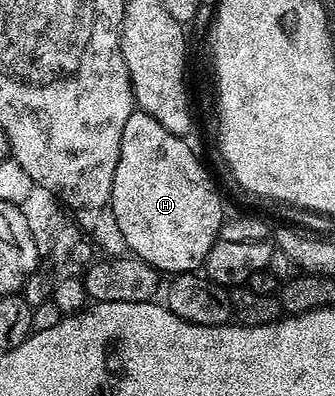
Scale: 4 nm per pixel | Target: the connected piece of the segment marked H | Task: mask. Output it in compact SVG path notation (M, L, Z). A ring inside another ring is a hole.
M135 109L123 125L123 141L119 145L119 165L115 165L115 181L108 206L119 221L119 230L127 240L129 251L136 258L149 263L159 273L170 271L170 276L196 272L204 268L205 258L215 245L222 223L226 222L221 195L209 176L209 171L197 160L197 155L185 144L182 136L171 133L145 111Z

